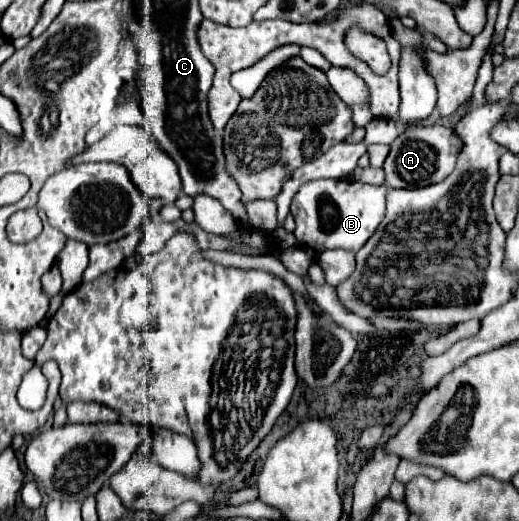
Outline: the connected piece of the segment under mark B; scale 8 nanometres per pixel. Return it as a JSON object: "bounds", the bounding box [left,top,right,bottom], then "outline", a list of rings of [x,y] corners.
{"bounds":[291,178,387,256],"outline":[[[321,178],[305,182],[291,202],[297,248],[303,248],[313,256],[329,248],[345,248],[357,252],[385,218],[385,194],[387,186],[361,184],[353,180]]]}

